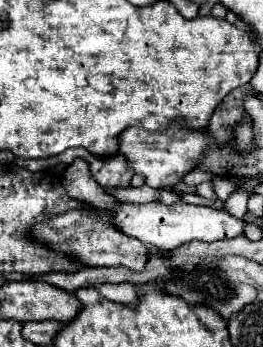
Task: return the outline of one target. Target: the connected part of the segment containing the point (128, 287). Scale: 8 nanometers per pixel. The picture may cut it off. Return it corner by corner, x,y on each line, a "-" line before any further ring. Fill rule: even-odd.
99,283
91,285
97,289
105,299
111,299
115,303
125,303
125,305
137,305
139,303
139,293
135,283

